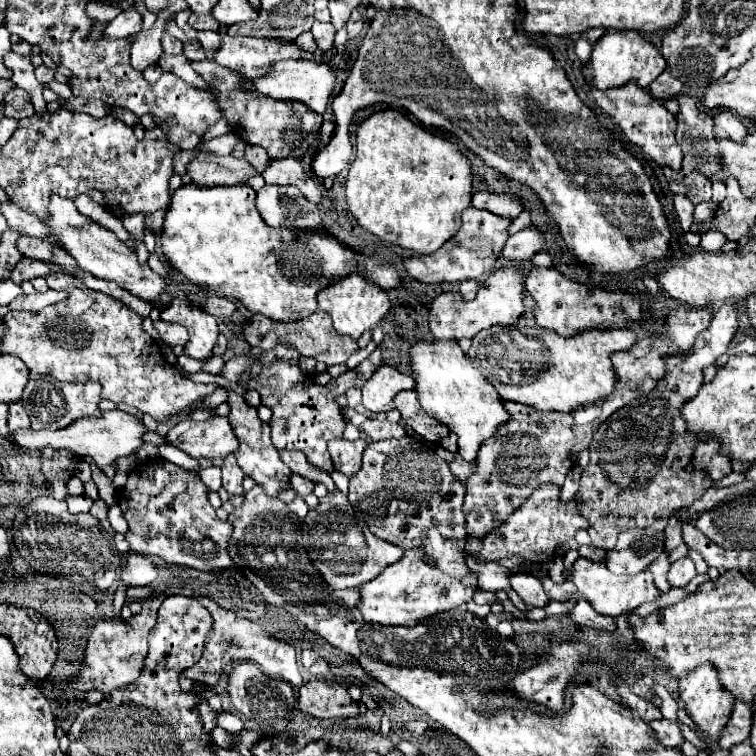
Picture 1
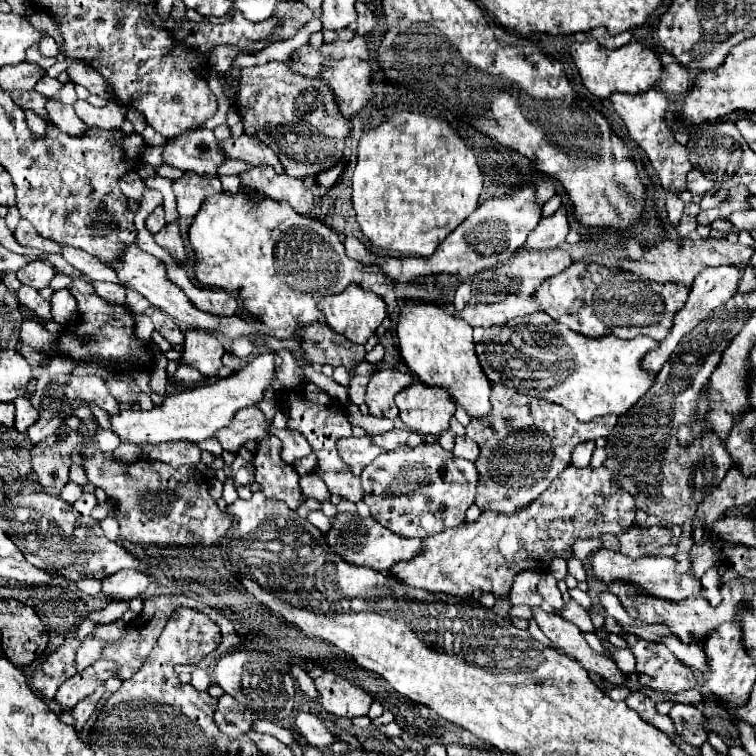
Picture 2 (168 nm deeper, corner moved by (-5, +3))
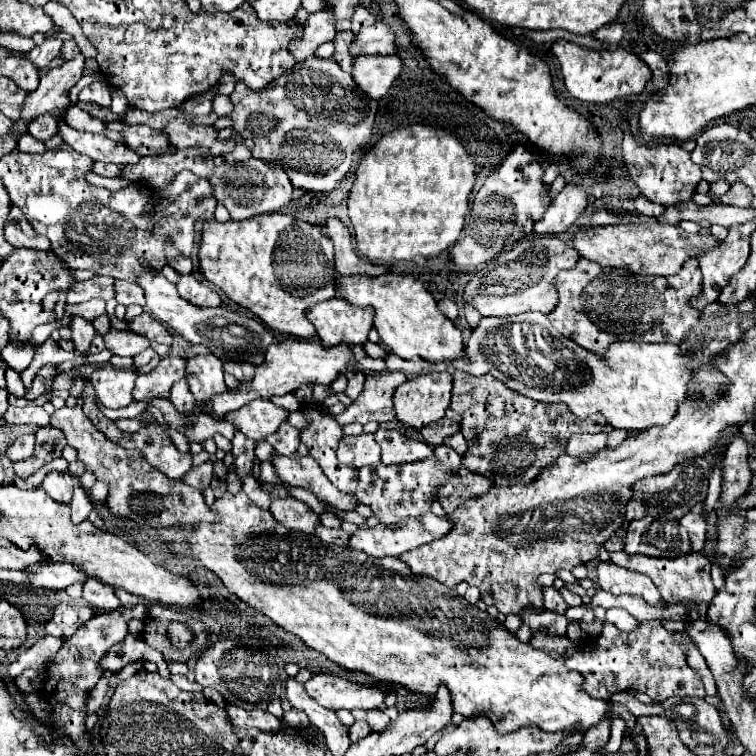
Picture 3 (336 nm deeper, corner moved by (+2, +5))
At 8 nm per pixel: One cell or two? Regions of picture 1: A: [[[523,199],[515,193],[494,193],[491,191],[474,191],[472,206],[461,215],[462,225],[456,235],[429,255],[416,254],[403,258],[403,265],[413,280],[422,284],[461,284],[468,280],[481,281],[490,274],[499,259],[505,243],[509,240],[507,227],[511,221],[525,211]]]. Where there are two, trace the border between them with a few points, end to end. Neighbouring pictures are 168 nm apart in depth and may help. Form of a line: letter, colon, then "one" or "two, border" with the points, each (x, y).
A: two, border (471, 206), (506, 216), (511, 220)

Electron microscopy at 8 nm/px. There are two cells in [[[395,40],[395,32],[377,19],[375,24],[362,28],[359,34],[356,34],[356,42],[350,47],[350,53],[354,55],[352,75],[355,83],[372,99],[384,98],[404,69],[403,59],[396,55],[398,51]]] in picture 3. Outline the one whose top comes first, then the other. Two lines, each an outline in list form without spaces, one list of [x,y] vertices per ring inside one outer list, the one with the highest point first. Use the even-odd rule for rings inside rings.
[[[377,19],[375,24],[362,28],[359,34],[356,34],[356,42],[350,47],[350,53],[354,57],[396,55],[398,51],[395,40],[395,32]]]
[[[398,55],[354,57],[352,75],[355,83],[370,98],[384,98],[404,69],[404,62]]]

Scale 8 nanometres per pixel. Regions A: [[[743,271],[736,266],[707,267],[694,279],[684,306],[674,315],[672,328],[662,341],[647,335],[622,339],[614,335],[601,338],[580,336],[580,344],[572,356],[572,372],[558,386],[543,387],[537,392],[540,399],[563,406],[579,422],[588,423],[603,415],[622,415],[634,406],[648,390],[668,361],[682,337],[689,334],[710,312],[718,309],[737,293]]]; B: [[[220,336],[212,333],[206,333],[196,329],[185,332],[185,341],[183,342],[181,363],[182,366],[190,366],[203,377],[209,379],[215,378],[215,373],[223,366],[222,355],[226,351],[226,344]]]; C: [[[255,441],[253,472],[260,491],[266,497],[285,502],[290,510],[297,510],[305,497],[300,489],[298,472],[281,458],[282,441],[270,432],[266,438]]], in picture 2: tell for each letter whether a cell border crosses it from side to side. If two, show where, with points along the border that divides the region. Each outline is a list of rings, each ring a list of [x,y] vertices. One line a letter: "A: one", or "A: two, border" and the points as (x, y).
A: two, border (658, 341), (652, 349), (646, 351), (640, 357), (640, 368), (656, 373)
B: one
C: one

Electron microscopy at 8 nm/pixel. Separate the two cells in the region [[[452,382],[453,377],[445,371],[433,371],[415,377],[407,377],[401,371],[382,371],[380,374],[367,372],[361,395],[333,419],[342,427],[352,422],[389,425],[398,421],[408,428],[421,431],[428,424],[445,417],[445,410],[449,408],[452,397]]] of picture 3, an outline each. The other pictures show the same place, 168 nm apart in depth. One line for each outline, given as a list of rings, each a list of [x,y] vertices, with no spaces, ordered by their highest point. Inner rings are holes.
[[[401,371],[367,372],[361,395],[333,419],[342,427],[352,422],[362,425],[368,422],[378,422],[380,425],[396,422],[392,398],[396,388],[407,379],[407,375]]]
[[[433,371],[429,374],[408,377],[407,381],[396,388],[392,398],[396,411],[396,421],[408,428],[421,431],[428,424],[441,420],[445,417],[445,410],[450,406],[452,382],[453,377],[445,371]]]

